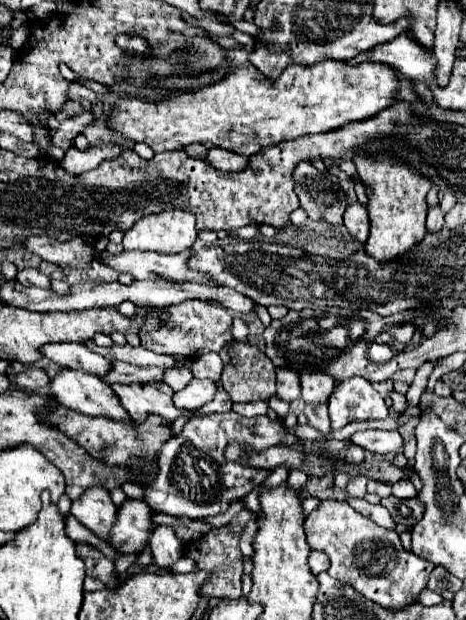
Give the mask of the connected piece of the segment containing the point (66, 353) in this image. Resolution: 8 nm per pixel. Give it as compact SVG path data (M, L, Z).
M51 343L43 347L43 357L51 359L53 363L61 367L71 367L71 369L81 369L87 373L93 373L97 377L103 377L109 373L109 361L99 355L89 351L81 343Z

